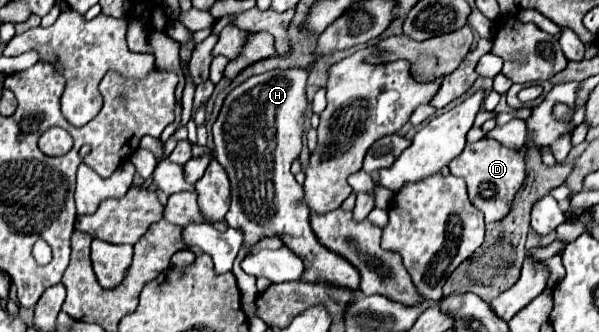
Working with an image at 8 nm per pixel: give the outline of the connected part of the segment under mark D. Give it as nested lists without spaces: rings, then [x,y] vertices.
[[[484,138],[480,142],[468,144],[464,152],[448,164],[448,168],[450,174],[466,180],[468,198],[484,214],[486,222],[498,222],[508,216],[512,208],[512,200],[526,178],[526,162],[518,154],[518,150],[510,150],[492,138]]]

